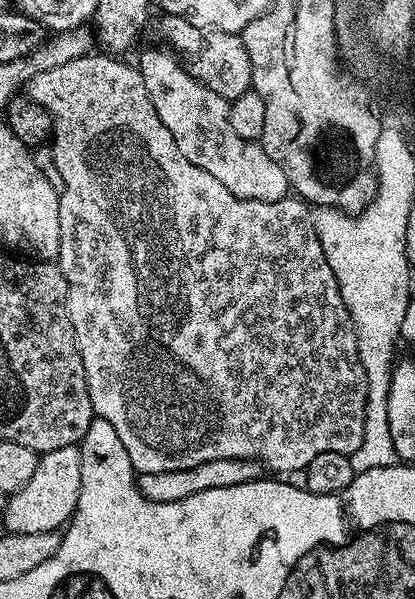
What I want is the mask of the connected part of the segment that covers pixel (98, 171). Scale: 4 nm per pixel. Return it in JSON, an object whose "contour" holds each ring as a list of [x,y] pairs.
{"contour":[[[89,53],[78,57],[74,61],[66,61],[66,65],[54,65],[54,69],[46,69],[46,73],[38,73],[26,84],[26,94],[38,105],[42,105],[50,113],[52,118],[52,137],[50,150],[54,157],[54,165],[58,165],[58,174],[62,176],[62,187],[59,188],[60,208],[58,209],[58,225],[60,226],[60,254],[58,262],[62,273],[68,282],[68,316],[70,325],[74,329],[74,337],[78,345],[78,353],[82,357],[82,365],[86,373],[86,385],[90,393],[92,410],[97,416],[110,425],[118,433],[122,445],[126,445],[126,453],[130,453],[132,468],[140,475],[146,473],[170,473],[174,469],[194,469],[194,465],[202,465],[202,461],[218,461],[219,459],[255,459],[261,464],[268,463],[269,472],[285,473],[294,469],[302,469],[318,457],[318,453],[342,453],[349,457],[362,445],[362,425],[366,421],[366,397],[368,396],[368,383],[364,380],[362,361],[358,357],[358,341],[356,340],[356,327],[352,324],[352,318],[348,312],[346,301],[340,292],[338,281],[334,277],[334,269],[330,269],[330,261],[326,261],[326,253],[318,241],[318,233],[312,224],[312,213],[309,204],[299,197],[285,197],[278,201],[250,201],[239,199],[217,181],[206,173],[206,169],[198,169],[178,149],[174,137],[170,137],[170,129],[154,113],[154,105],[150,101],[150,93],[146,93],[146,81],[142,81],[142,73],[139,66],[123,63],[120,57],[113,57],[108,53]]]}

